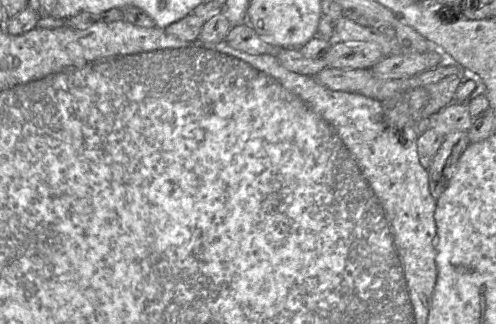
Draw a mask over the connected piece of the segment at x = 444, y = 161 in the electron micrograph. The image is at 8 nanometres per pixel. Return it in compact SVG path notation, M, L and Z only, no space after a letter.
M467 131L446 135L434 157L433 163L427 170L430 193L435 200L438 200L442 195L460 156L469 144L470 140Z

